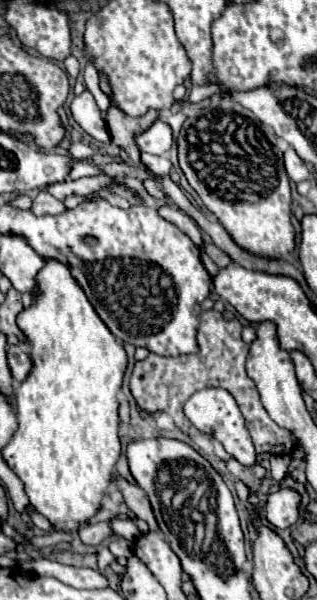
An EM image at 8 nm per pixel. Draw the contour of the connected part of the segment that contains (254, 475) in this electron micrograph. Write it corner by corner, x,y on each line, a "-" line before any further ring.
230,458
226,462
226,466
228,466
228,470
234,478
240,478
250,488
256,488
260,484
260,480
264,478
264,474
266,474
266,470
260,464
254,464
252,468
248,468
248,466
240,466
234,458

